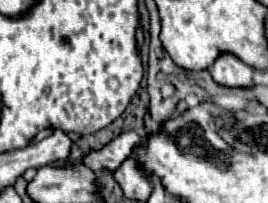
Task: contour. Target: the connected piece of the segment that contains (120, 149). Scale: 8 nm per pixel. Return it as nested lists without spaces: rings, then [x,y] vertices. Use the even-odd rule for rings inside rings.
[[[127,131],[127,133],[121,133],[117,135],[113,141],[109,141],[105,147],[101,149],[91,149],[89,153],[83,155],[83,163],[93,169],[93,171],[99,171],[103,167],[107,169],[117,169],[121,165],[123,159],[131,157],[133,153],[133,147],[137,147],[143,139],[135,133],[135,131]]]

